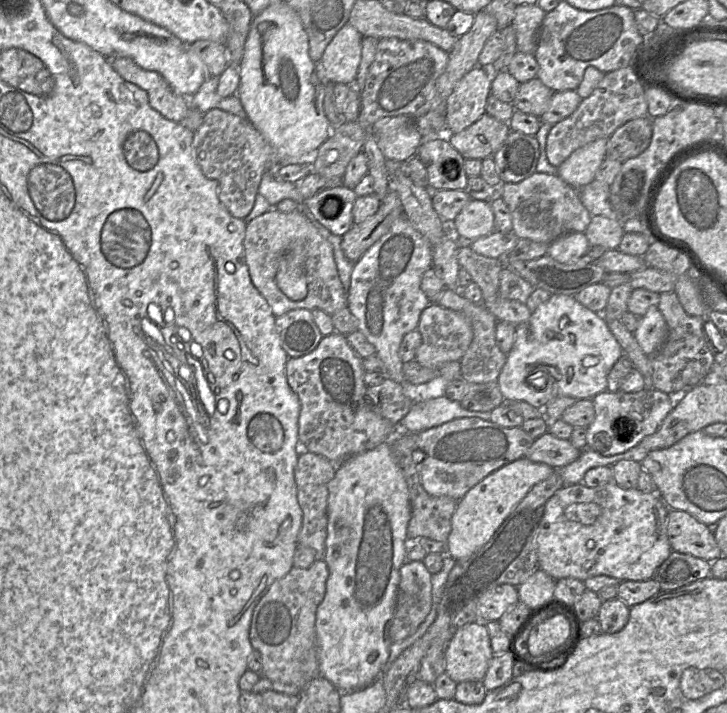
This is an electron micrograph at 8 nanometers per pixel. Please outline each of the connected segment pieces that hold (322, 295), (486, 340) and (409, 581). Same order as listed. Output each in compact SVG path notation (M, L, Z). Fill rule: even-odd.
M276 208L255 217L247 223L244 238L245 261L251 281L266 299L273 314L281 316L294 309L320 309L333 315L346 308L348 291L342 285L337 271L332 244L323 237L313 224L310 216L301 209L283 213ZM293 244L302 244L306 250L305 272L307 279L307 296L300 301L290 300L277 286L276 273L281 257Z
M445 289L436 304L443 308L464 313L471 323L473 339L463 357L459 360L461 378L467 383L474 384L497 382L507 355L500 350L496 343L495 331L498 321L495 316L482 303L475 304L467 300L458 289Z
M407 560L399 573L396 605L389 628L392 643L414 634L430 612L432 604L432 574L423 561Z

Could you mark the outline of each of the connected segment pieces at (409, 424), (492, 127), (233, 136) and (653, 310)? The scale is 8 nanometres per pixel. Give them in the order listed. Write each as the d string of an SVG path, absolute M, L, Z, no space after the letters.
M447 396L413 403L409 412L397 426L398 432L418 433L458 418L477 417L490 421L490 412L464 409L460 402L452 401Z
M484 113L476 122L455 134L448 134L450 144L465 159L492 157L510 133L509 123Z
M218 108L204 114L203 123L194 132L192 150L205 177L217 183L221 203L232 216L240 219L251 212L263 174L287 165L249 120Z
M650 307L639 319L639 326L633 334L648 357L659 352L667 337L667 324L657 307Z

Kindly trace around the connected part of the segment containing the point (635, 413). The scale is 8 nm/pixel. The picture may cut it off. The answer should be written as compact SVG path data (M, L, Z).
M651 387L632 393L604 391L596 395L592 399L595 419L586 433L587 449L602 456L614 456L634 449L645 437L657 431L674 409L676 398Z

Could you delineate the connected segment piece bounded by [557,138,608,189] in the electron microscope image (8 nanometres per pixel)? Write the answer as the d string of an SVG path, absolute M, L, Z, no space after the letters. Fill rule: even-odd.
M598 139L578 148L557 167L557 175L575 189L595 180L595 175L606 158L608 139Z

